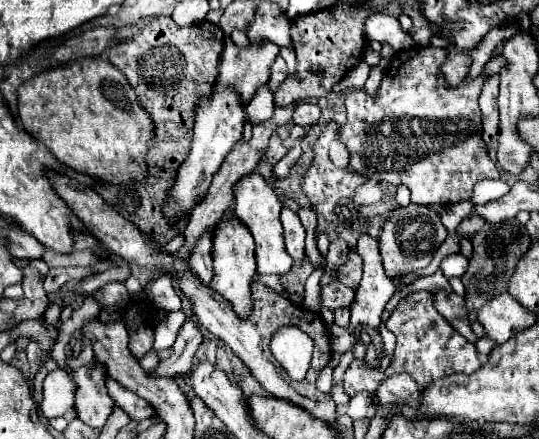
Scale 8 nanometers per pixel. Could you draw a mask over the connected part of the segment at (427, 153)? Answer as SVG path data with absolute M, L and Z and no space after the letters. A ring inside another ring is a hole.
M415 46L413 54L403 54L399 56L399 64L391 66L387 76L383 78L381 86L377 88L375 94L367 94L363 88L361 90L351 90L345 98L345 108L347 108L347 122L341 126L341 136L351 152L351 158L349 158L349 164L351 168L357 172L357 174L363 174L371 180L377 180L377 182L389 182L393 186L399 186L399 184L405 184L409 190L411 190L411 202L417 202L417 204L455 204L455 202L461 202L461 200L467 200L473 196L473 186L479 182L479 180L485 180L485 178L493 178L493 180L499 180L499 168L497 164L489 158L489 150L487 146L483 144L481 140L481 110L477 106L477 98L479 98L479 92L481 92L481 76L475 78L475 80L465 80L461 86L457 88L445 88L445 82L441 78L441 72L439 72L439 66L443 64L445 60L445 50L441 48L433 48L433 46ZM381 128L391 128L391 142L385 140L385 136L381 132L375 132L375 134L369 134L369 130L381 130ZM365 136L365 146L361 148L357 142L361 142Z

